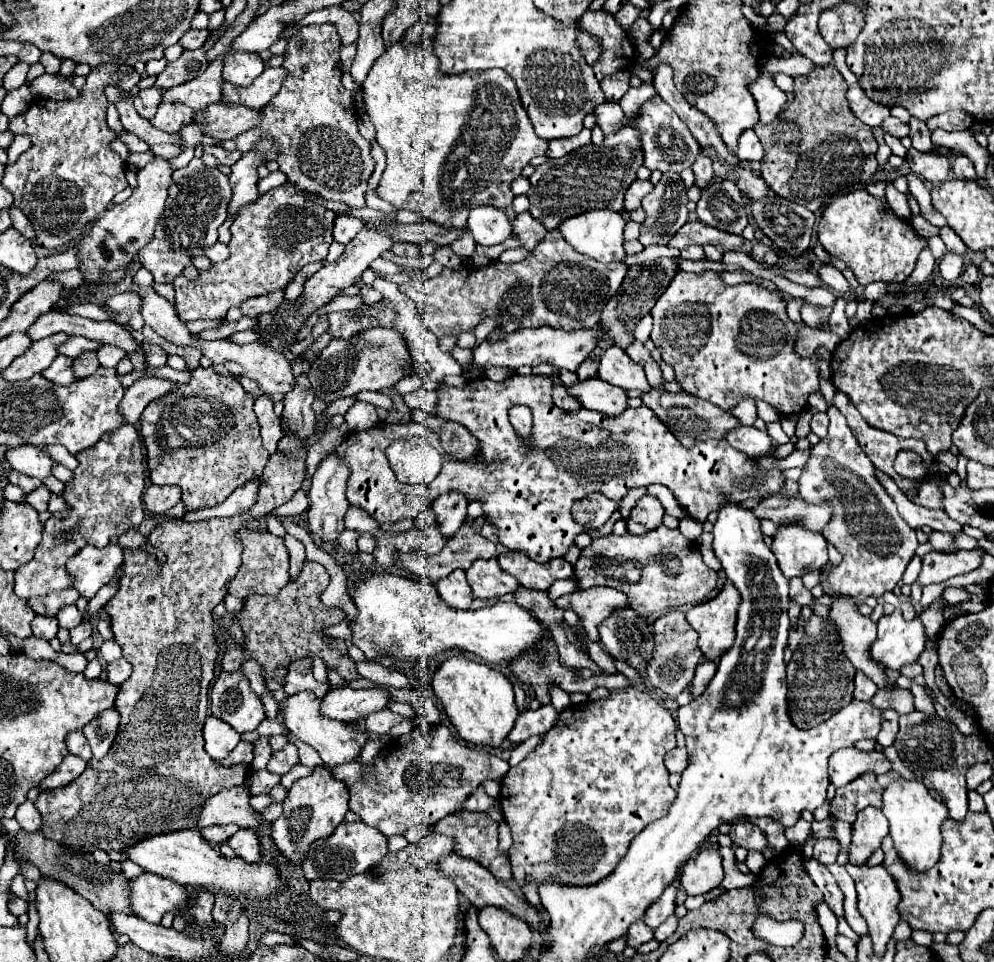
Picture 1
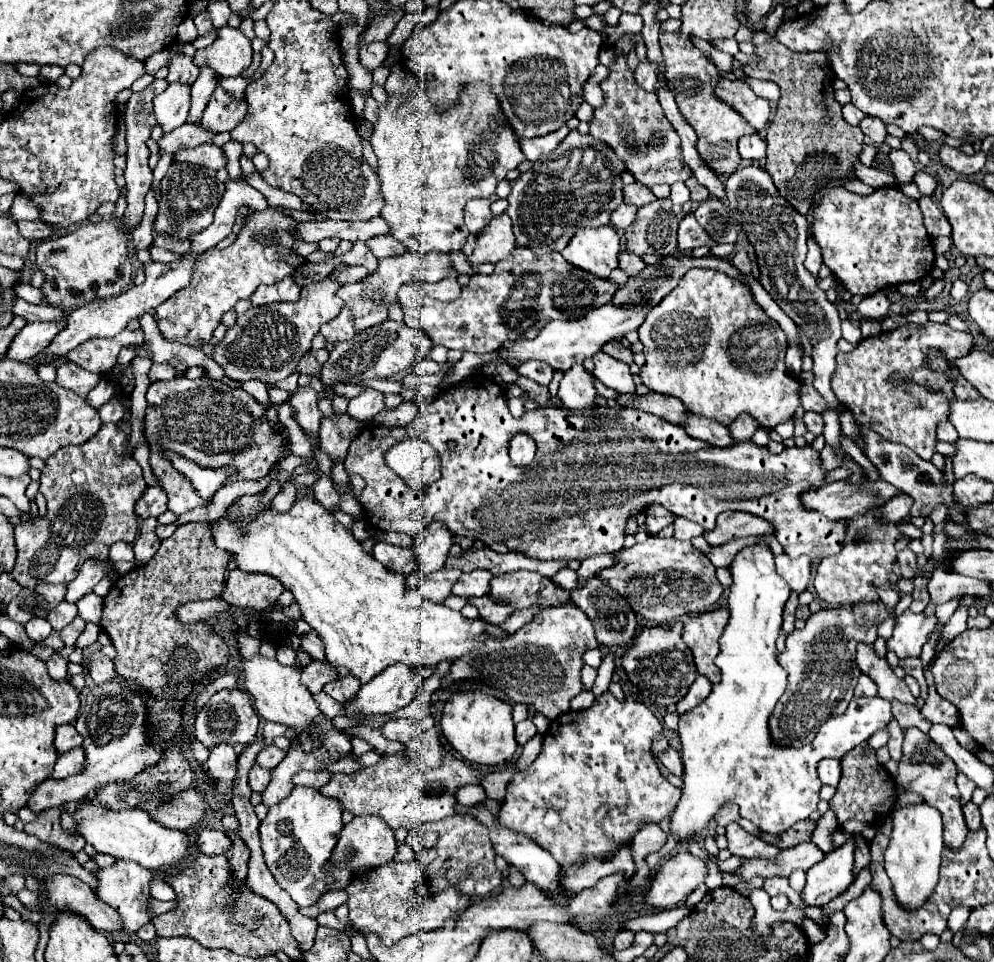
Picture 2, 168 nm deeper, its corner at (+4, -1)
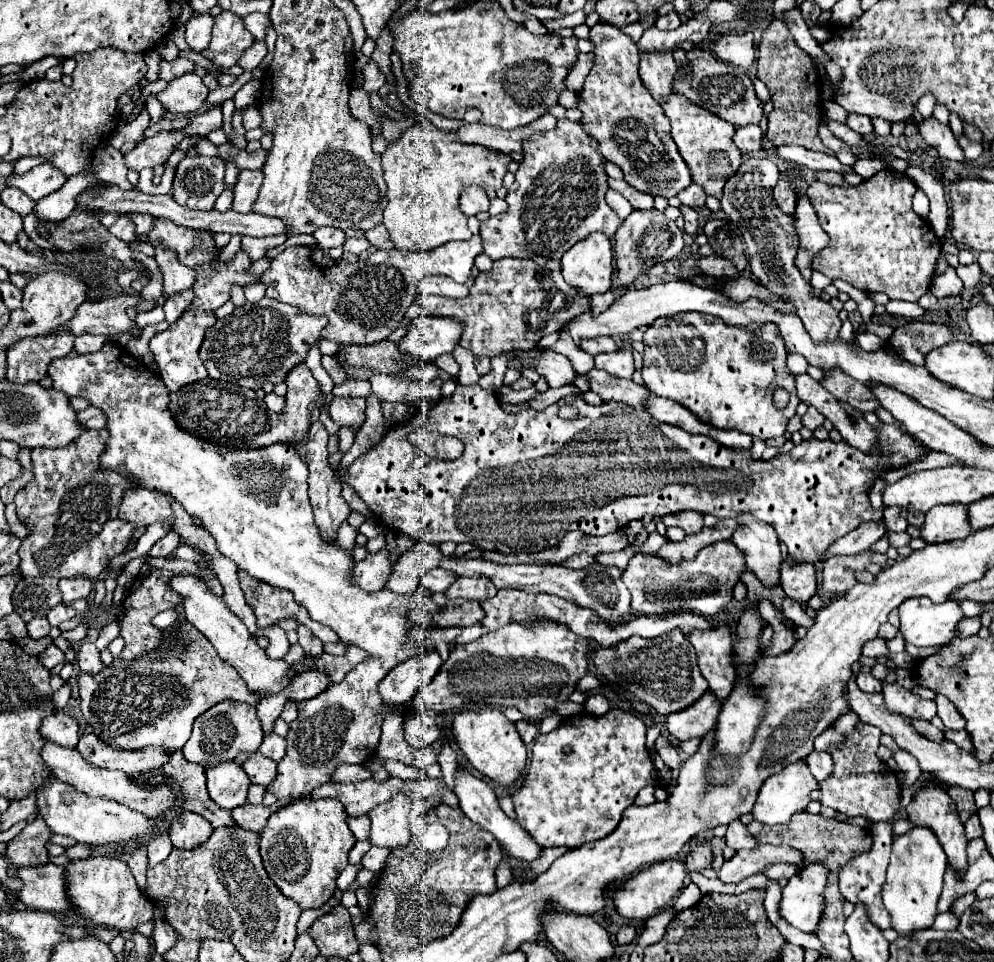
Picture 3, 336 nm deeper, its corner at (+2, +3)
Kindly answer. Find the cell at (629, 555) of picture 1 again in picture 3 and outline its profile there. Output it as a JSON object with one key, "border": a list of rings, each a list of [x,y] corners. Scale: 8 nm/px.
{"border":[[[715,542],[705,546],[699,556],[687,564],[663,564],[659,556],[635,554],[623,574],[623,582],[631,590],[631,608],[643,614],[661,616],[665,612],[695,612],[701,616],[717,614],[733,596],[731,588],[739,576],[747,572],[745,554],[731,542]]]}

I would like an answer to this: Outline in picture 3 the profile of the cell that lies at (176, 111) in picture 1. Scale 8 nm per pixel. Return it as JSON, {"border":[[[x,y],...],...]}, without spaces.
{"border":[[[189,72],[171,80],[167,88],[157,94],[157,98],[169,112],[193,112],[205,104],[207,94],[209,88],[203,84],[201,76]]]}

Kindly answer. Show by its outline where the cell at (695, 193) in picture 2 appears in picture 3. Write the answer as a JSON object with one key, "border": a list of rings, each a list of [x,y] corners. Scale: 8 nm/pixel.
{"border":[[[691,184],[691,186],[685,188],[683,192],[679,192],[677,198],[679,198],[681,204],[685,204],[685,206],[701,208],[701,206],[705,206],[705,198],[707,198],[707,194],[705,194],[703,188],[699,188],[697,184]]]}

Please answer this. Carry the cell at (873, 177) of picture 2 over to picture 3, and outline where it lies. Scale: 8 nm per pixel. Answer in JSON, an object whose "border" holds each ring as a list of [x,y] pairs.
{"border":[[[777,146],[773,152],[781,160],[791,160],[809,170],[835,170],[835,172],[851,172],[851,166],[843,166],[835,156],[827,156],[823,152],[809,152],[801,146]]]}

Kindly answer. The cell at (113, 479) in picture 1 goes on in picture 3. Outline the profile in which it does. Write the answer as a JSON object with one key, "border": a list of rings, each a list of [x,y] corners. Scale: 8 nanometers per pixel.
{"border":[[[87,430],[83,436],[75,438],[65,448],[35,448],[31,450],[33,474],[35,478],[15,494],[17,516],[25,522],[33,522],[33,530],[29,530],[27,540],[19,548],[21,556],[21,572],[23,576],[53,576],[61,578],[89,578],[91,582],[101,576],[101,572],[109,566],[111,558],[123,554],[129,546],[129,538],[135,530],[133,524],[125,524],[119,520],[119,500],[123,490],[127,490],[127,480],[115,472],[101,472],[99,456],[103,454],[103,444],[107,442],[107,430]]]}

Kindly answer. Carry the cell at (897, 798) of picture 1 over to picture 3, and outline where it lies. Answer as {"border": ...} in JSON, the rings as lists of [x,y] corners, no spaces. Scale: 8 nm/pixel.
{"border":[[[917,826],[893,842],[891,862],[887,868],[887,880],[881,896],[891,916],[891,928],[899,936],[911,936],[917,930],[933,926],[933,920],[937,916],[937,900],[943,888],[945,868],[947,856],[929,828]]]}

